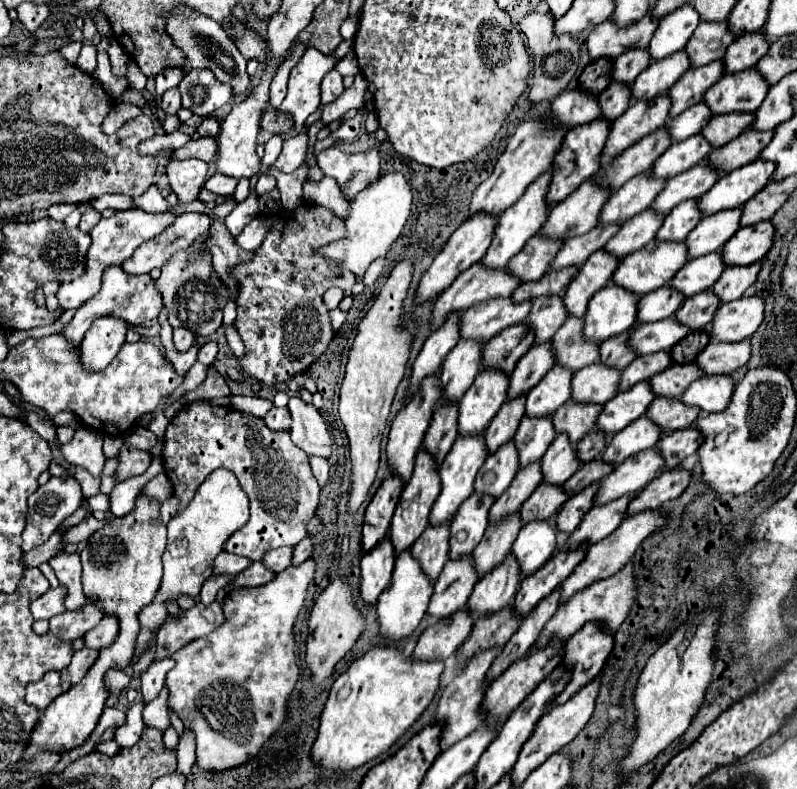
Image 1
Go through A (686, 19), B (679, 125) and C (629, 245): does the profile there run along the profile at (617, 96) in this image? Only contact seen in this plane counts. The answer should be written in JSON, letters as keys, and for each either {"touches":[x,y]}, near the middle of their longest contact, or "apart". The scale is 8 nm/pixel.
{"A":"apart","B":"apart","C":"apart"}

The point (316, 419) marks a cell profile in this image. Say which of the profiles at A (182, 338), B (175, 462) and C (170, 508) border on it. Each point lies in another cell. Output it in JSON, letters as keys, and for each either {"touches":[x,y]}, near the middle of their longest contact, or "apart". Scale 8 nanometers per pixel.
{"A":"apart","B":{"touches":[297,445]},"C":"apart"}

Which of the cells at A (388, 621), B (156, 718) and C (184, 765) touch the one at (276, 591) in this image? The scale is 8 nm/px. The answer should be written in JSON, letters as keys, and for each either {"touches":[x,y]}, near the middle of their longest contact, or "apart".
{"A":"apart","B":{"touches":[168,695]},"C":{"touches":[195,741]}}

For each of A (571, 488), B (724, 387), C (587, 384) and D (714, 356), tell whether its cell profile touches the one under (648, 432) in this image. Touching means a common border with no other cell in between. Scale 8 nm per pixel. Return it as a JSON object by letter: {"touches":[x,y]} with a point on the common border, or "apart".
{"A":{"touches":[607,462]},"B":"apart","C":"apart","D":"apart"}

